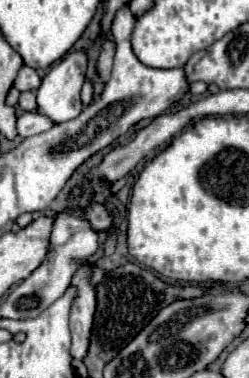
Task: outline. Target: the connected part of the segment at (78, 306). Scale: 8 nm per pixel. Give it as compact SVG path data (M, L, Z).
M76 273L74 285L78 285L78 297L70 311L70 331L72 331L72 357L84 359L90 345L90 331L96 311L96 291L88 285L88 273Z

